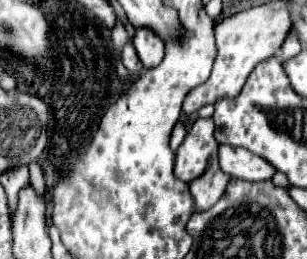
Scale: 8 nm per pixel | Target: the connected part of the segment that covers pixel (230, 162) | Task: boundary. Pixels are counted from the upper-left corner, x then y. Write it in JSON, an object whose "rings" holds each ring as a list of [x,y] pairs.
{"rings":[[[220,146],[220,168],[240,180],[272,180],[276,174],[274,166],[268,160],[262,160],[260,156],[254,156],[246,148],[234,148],[234,146]]]}

